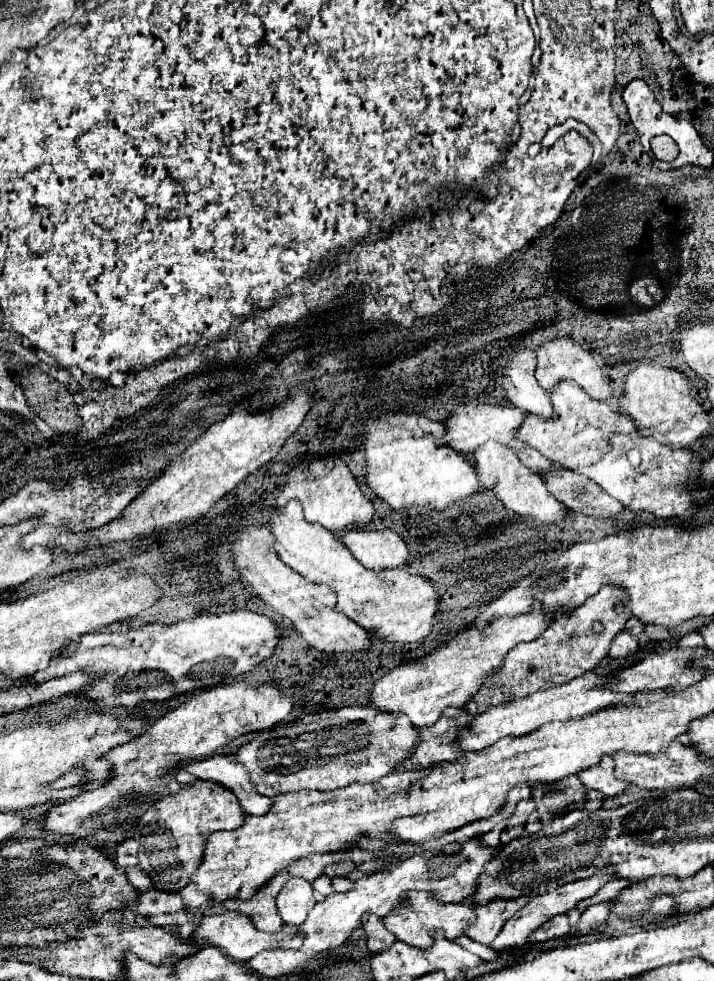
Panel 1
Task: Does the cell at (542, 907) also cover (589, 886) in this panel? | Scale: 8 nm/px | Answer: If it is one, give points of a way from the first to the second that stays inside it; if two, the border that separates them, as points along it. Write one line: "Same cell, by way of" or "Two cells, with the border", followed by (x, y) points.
Same cell, by way of (564, 900)

